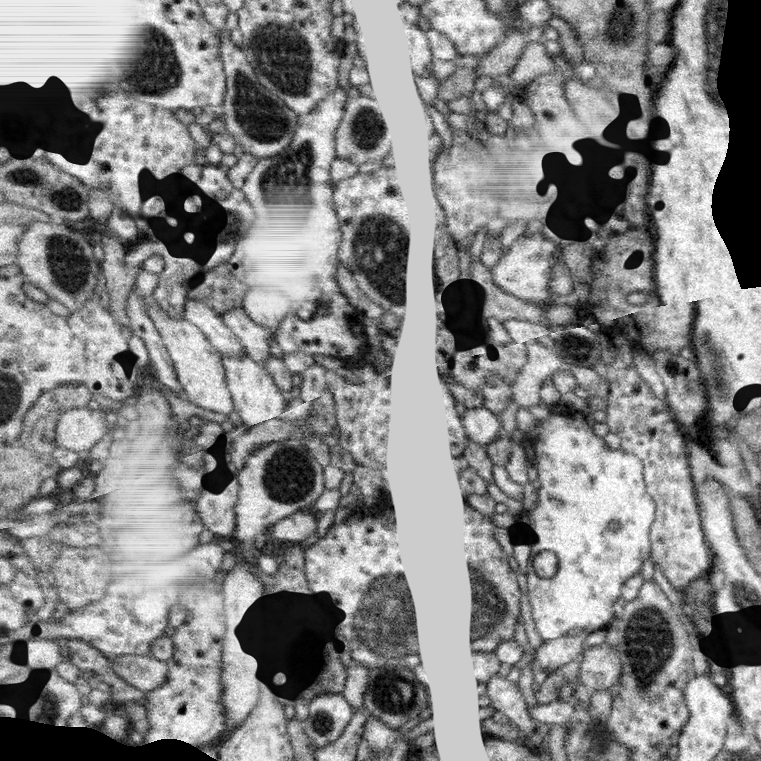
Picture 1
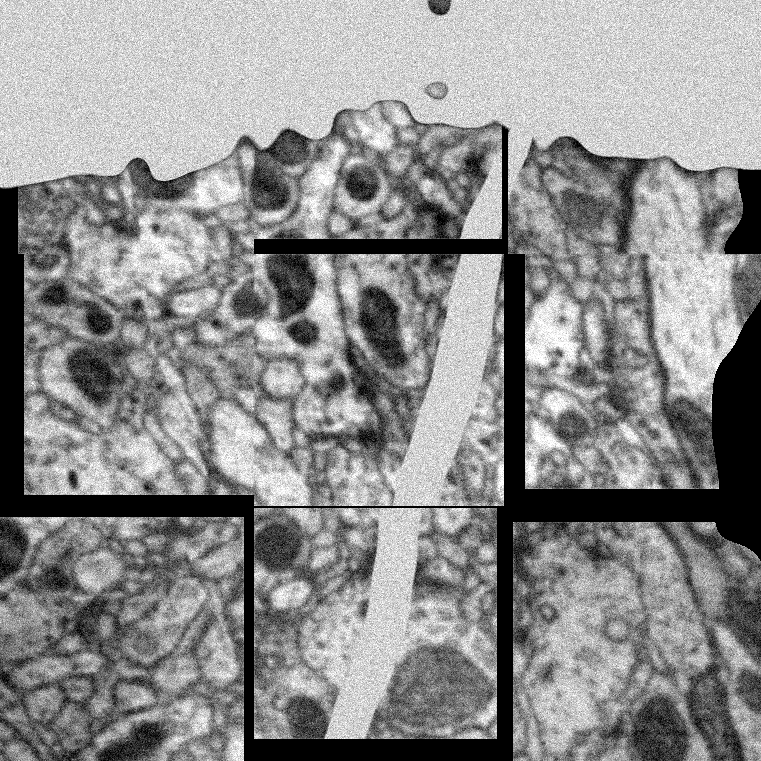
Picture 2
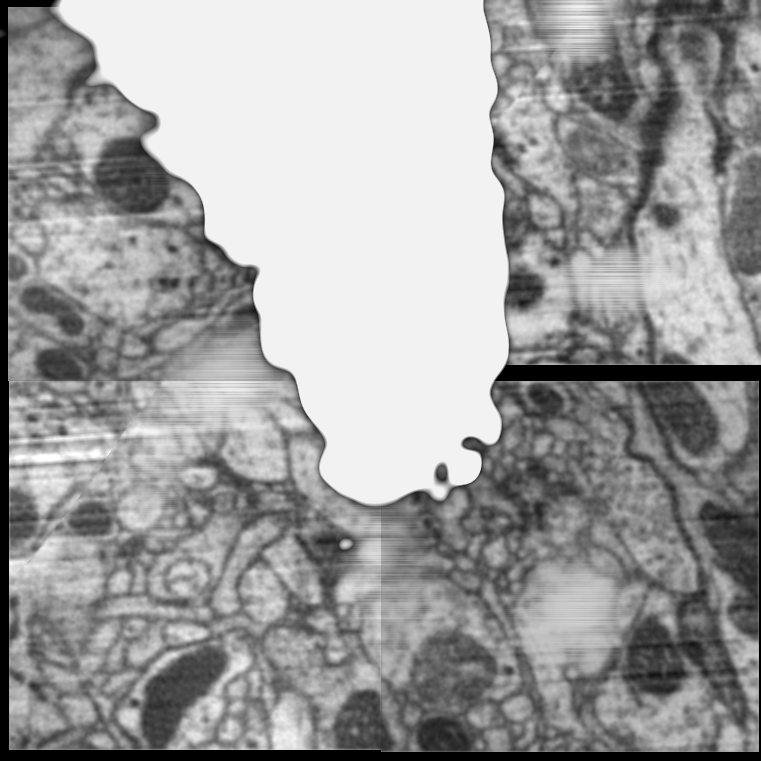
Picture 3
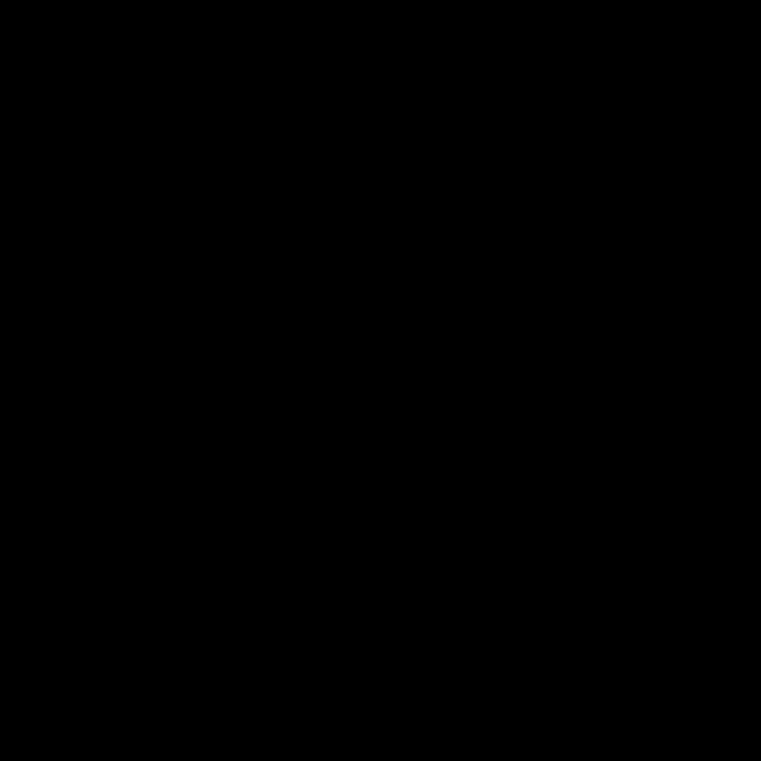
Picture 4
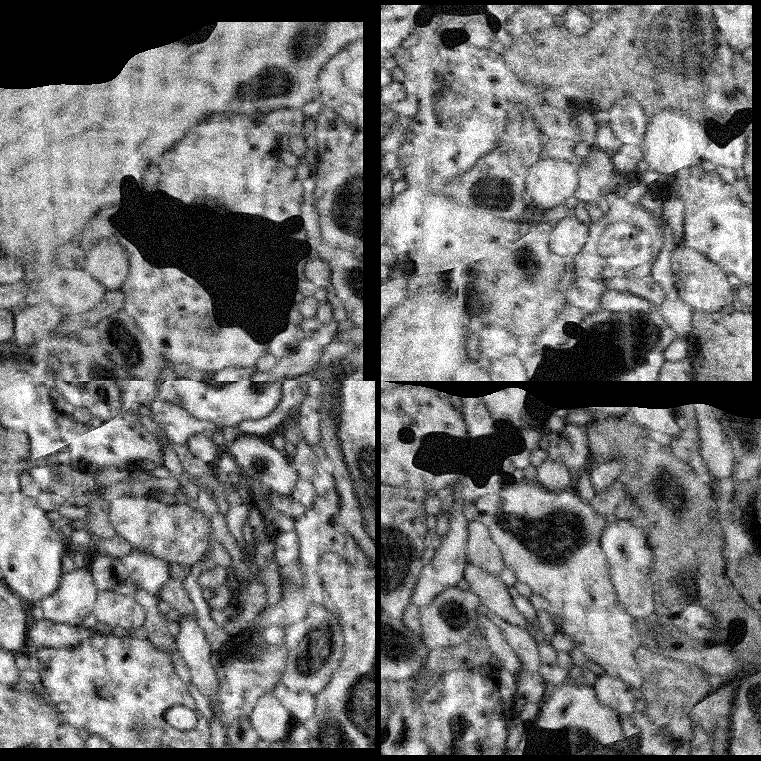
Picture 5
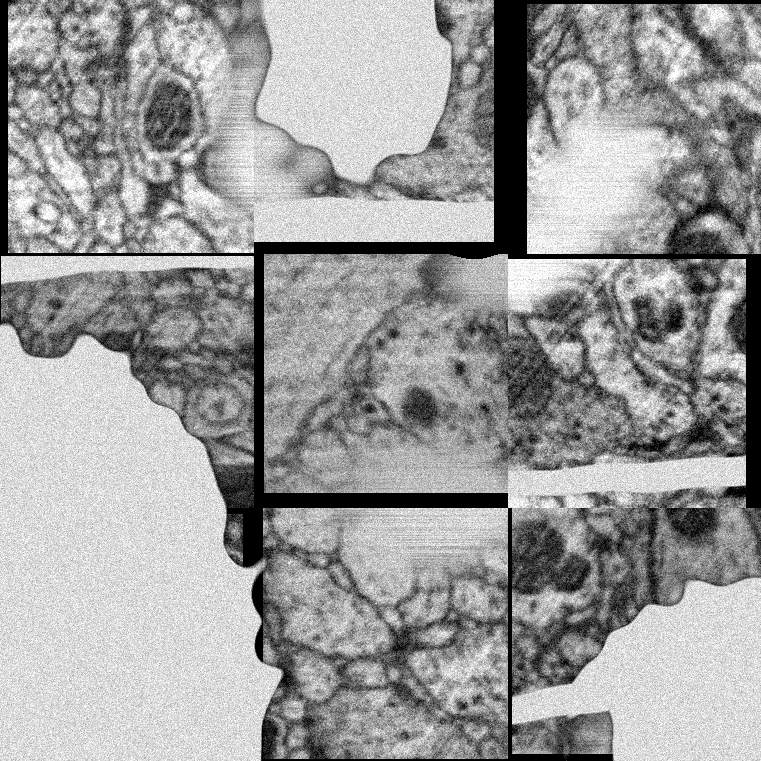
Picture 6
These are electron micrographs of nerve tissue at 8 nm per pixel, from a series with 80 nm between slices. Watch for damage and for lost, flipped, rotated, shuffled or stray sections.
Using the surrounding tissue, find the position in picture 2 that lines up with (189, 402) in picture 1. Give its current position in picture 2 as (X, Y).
(234, 478)

